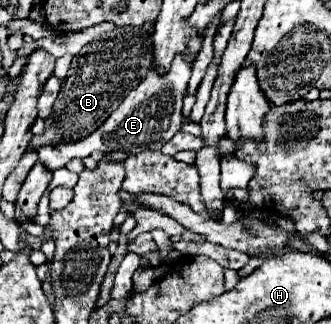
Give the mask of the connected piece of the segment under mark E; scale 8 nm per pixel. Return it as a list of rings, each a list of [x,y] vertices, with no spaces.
[[[176,55],[166,75],[158,75],[154,67],[148,69],[146,79],[126,95],[120,107],[92,135],[88,135],[88,139],[80,139],[80,143],[58,143],[48,147],[38,147],[40,161],[50,171],[54,171],[64,167],[74,157],[78,159],[88,157],[92,151],[104,151],[104,153],[112,151],[140,153],[148,149],[160,151],[162,145],[170,141],[182,127],[182,101],[188,79],[190,79],[190,61],[186,55]]]

